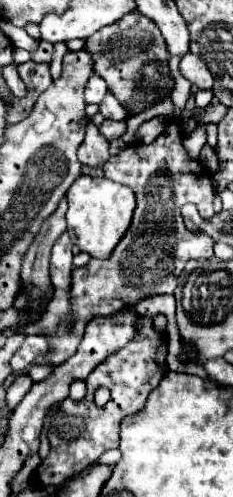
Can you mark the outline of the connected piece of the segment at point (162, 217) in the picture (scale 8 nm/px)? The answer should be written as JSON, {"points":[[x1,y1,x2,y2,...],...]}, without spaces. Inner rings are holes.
{"points":[[168,121,166,129,154,143,130,145,112,155,106,163,104,175,116,183,128,185,136,193,134,217,126,235,120,239,108,259,92,257,86,267,74,269,72,317,66,325,60,325,54,337,50,337,50,349,54,351,46,351,46,363,60,365,76,353,82,341,82,325,86,325,86,317,94,317,94,313,114,315,124,307,134,307,138,301,150,295,174,293,176,279,186,261,196,257,210,259,214,255,214,241,210,241,206,235,190,233,180,217,180,207,186,203,196,203,202,217,212,217,212,201,216,195,212,179,200,177,202,163,188,155,182,141,184,133,180,123]]}

